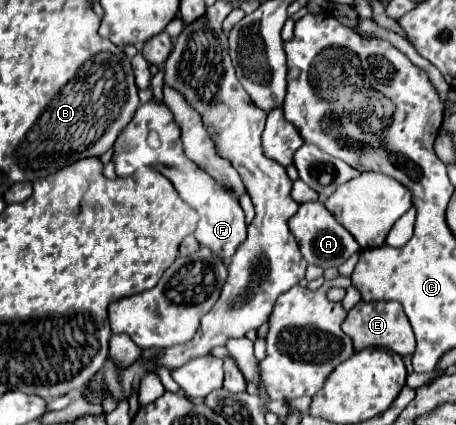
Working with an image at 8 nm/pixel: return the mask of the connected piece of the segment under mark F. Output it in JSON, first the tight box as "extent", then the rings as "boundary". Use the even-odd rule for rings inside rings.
{"extent":[112,98,246,260],"boundary":[[[152,98],[148,104],[140,104],[140,108],[136,110],[136,116],[132,116],[132,124],[128,124],[124,132],[120,132],[112,148],[114,148],[112,162],[116,166],[116,176],[122,176],[122,178],[132,176],[142,166],[158,168],[162,174],[168,176],[168,180],[172,180],[180,198],[198,212],[200,220],[194,232],[196,240],[208,246],[220,258],[224,260],[232,258],[236,248],[246,240],[244,212],[236,196],[232,196],[228,188],[224,188],[222,184],[216,184],[216,180],[212,180],[212,176],[208,176],[204,168],[196,168],[196,164],[192,164],[192,160],[184,156],[184,148],[180,144],[180,126],[172,118],[172,112],[166,108],[164,102],[156,102]],[[150,134],[156,134],[156,142],[150,142]]]}

